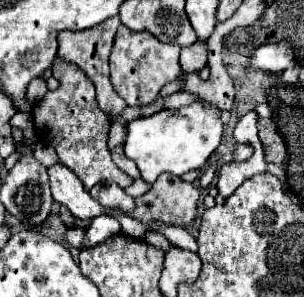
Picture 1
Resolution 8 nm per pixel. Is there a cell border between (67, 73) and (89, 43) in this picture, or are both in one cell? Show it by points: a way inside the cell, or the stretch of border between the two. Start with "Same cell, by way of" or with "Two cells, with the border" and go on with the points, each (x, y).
Two cells, with the border (57, 57), (70, 62), (70, 64), (75, 64), (86, 74), (96, 87), (98, 106), (103, 111), (106, 111), (106, 114), (109, 114), (112, 120)

